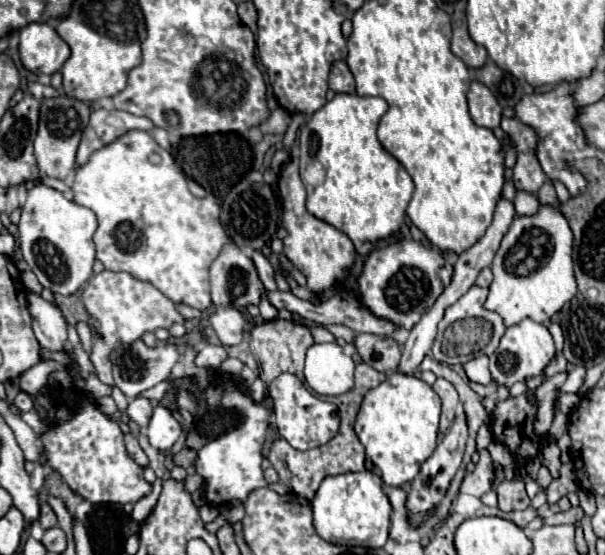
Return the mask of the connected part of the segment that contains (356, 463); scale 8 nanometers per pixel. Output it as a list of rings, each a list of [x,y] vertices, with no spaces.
[[[368,364],[358,366],[358,388],[356,388],[356,394],[354,394],[354,392],[352,392],[352,394],[348,392],[348,394],[342,394],[342,396],[334,396],[334,398],[332,398],[332,402],[338,402],[338,408],[340,408],[342,416],[340,416],[340,430],[338,430],[338,434],[336,434],[330,442],[326,442],[326,444],[322,444],[322,446],[318,446],[318,448],[306,450],[306,452],[292,448],[292,446],[290,446],[286,440],[282,440],[282,438],[276,440],[276,442],[270,446],[268,460],[270,460],[270,464],[274,466],[274,470],[278,472],[282,484],[286,484],[286,486],[288,486],[292,492],[296,492],[298,496],[304,496],[306,500],[312,500],[312,498],[314,498],[314,492],[318,490],[320,482],[322,482],[326,476],[364,470],[364,460],[366,460],[366,458],[364,458],[364,448],[362,448],[360,440],[358,440],[356,434],[354,434],[354,420],[356,420],[356,412],[358,412],[358,406],[360,406],[364,394],[366,394],[370,388],[378,386],[384,378],[386,378],[386,376],[384,376],[382,372],[376,372],[376,370],[370,368]]]

